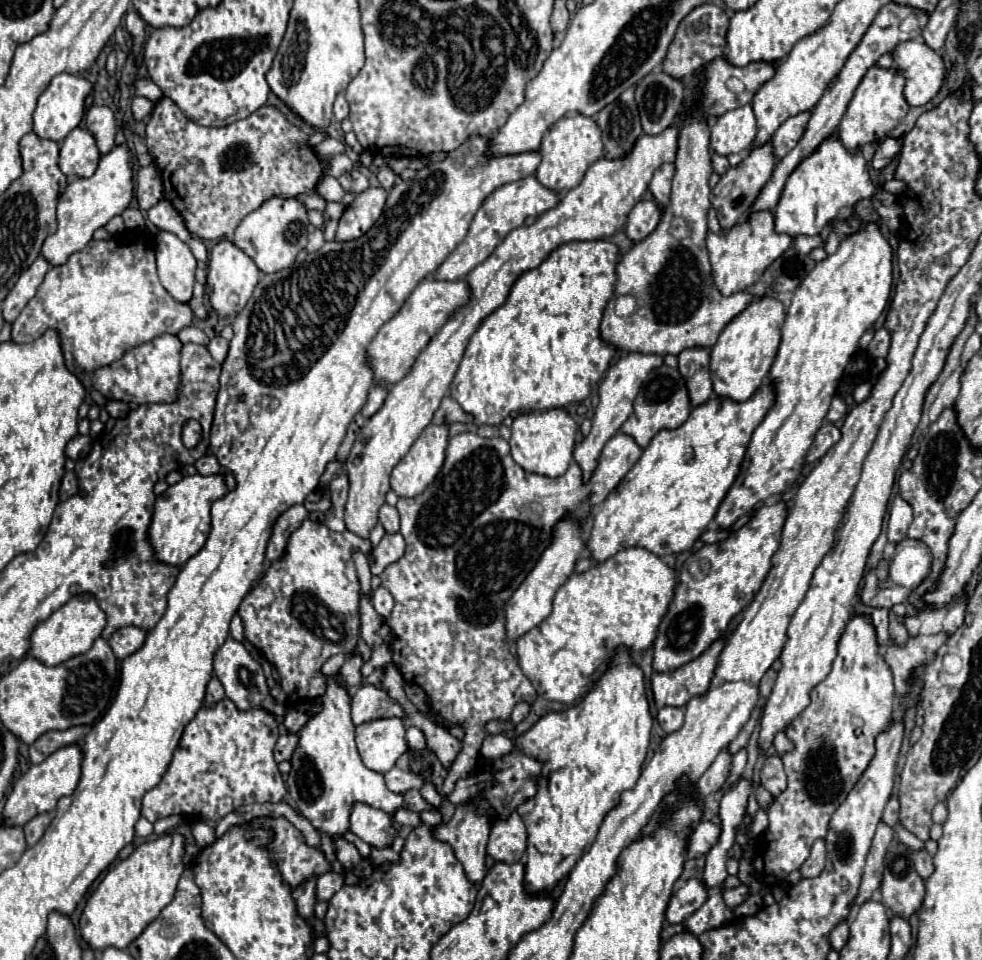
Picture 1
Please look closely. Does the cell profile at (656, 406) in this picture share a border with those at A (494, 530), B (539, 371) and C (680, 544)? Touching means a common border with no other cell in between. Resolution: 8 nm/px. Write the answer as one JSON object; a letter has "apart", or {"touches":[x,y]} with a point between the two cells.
{"A":{"touches":[631,438]},"B":"apart","C":{"touches":[670,428]}}

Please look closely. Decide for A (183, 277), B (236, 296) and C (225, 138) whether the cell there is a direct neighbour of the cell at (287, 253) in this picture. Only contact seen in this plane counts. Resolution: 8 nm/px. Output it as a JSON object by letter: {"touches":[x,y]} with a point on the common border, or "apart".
{"A":"apart","B":{"touches":[245,254]},"C":{"touches":[258,208]}}

